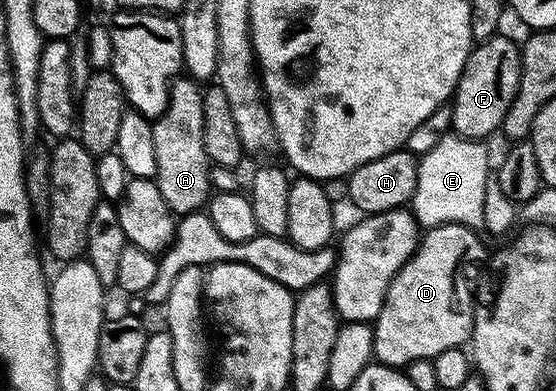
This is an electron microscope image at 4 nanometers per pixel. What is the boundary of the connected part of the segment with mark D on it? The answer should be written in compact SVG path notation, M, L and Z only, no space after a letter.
M419 245L412 260L390 283L384 308L374 327L374 357L383 366L409 368L413 362L428 362L444 352L465 347L474 337L474 312L476 301L462 266L474 262L474 250L470 246Z

